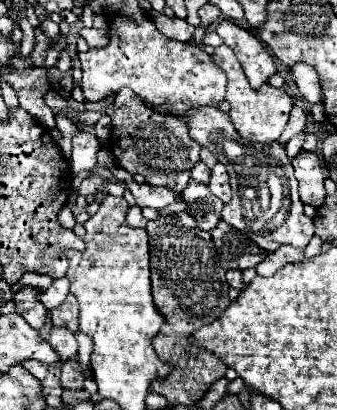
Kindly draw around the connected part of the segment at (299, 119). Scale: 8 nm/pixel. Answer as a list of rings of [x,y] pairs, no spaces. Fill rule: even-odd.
[[[295,105],[293,109],[291,109],[289,123],[287,123],[285,131],[283,131],[283,133],[281,133],[281,137],[279,137],[279,143],[281,143],[281,145],[285,145],[291,137],[295,137],[297,133],[301,133],[301,131],[305,129],[305,123],[307,123],[307,115],[303,113],[303,109],[301,109],[301,107],[297,107],[297,105]]]

